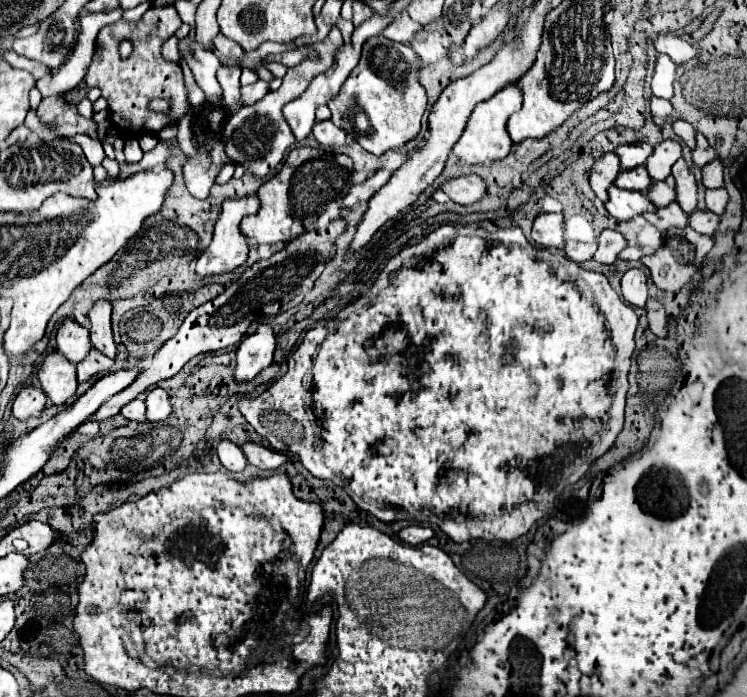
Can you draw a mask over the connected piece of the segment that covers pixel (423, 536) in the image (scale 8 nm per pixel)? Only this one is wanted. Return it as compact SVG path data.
M409 525L399 531L401 541L405 541L409 545L421 545L421 543L429 541L433 535L435 535L435 531L431 527L423 527L423 525Z

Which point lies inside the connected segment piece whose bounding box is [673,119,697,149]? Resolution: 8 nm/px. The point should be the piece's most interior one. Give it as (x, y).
(687, 132)

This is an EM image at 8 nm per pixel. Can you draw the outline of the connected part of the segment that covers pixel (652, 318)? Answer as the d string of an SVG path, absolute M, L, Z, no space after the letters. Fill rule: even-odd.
M649 299L645 309L647 309L647 319L649 319L649 329L657 337L667 337L669 335L669 317L667 317L663 305L655 299Z

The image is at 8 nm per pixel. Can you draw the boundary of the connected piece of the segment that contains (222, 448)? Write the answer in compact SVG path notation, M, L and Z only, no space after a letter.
M221 441L217 447L217 455L221 459L221 465L233 473L241 473L245 471L245 467L249 465L247 457L241 453L241 449L237 445L233 445L231 441Z

